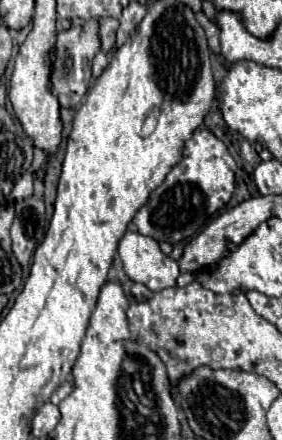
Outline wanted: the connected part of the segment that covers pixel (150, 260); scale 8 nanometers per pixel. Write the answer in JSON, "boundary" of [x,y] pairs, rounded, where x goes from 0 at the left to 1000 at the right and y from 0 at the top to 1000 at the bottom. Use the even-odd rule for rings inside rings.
{"boundary":[[[443,527],[443,536],[422,545],[415,577],[436,595],[443,623],[472,641],[514,645],[543,664],[621,650],[635,605],[613,586],[585,582],[564,568],[557,545],[543,545],[535,536],[507,536],[493,527]]]}

